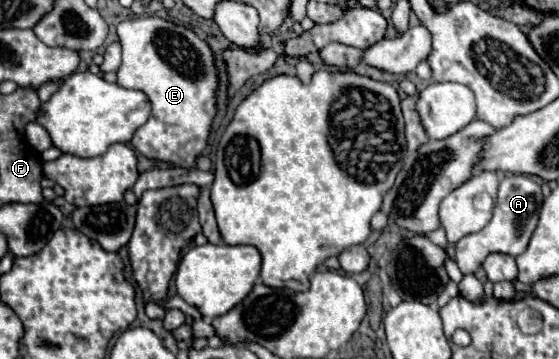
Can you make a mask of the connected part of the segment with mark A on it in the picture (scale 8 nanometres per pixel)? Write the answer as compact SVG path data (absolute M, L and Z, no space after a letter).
M506 175L500 181L500 191L498 191L492 221L482 231L470 233L456 243L454 259L460 267L460 271L474 273L490 253L508 253L512 257L520 255L528 247L528 241L536 229L536 223L540 217L540 207L542 207L542 191L540 191L540 185L532 177Z

